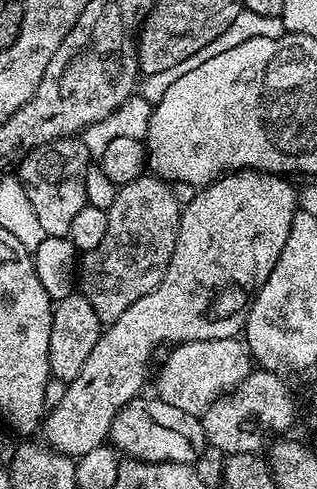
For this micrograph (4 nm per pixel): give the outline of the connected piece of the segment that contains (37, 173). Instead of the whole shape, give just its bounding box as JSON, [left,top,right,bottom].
[18,136,93,236]

